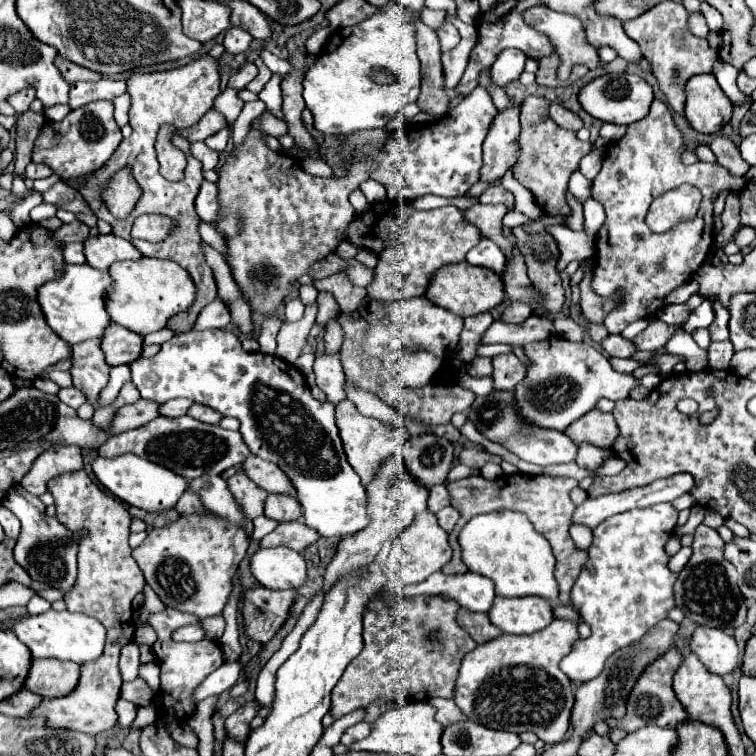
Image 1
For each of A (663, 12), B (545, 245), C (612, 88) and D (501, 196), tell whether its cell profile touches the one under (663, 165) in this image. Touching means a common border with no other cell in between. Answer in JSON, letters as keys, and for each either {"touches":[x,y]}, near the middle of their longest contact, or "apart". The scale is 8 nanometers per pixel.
{"A":{"touches":[668,105]},"B":"apart","C":{"touches":[644,116]},"D":"apart"}

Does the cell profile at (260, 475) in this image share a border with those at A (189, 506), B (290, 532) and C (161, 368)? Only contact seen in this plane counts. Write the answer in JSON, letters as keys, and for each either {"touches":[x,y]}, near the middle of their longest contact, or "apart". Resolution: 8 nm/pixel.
{"A":"apart","B":"apart","C":{"touches":[277,466]}}

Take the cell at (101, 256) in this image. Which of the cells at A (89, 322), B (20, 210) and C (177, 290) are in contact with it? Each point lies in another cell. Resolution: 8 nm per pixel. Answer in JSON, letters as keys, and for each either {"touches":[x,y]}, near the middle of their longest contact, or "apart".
{"A":{"touches":[93,267]},"B":"apart","C":{"touches":[124,260]}}

